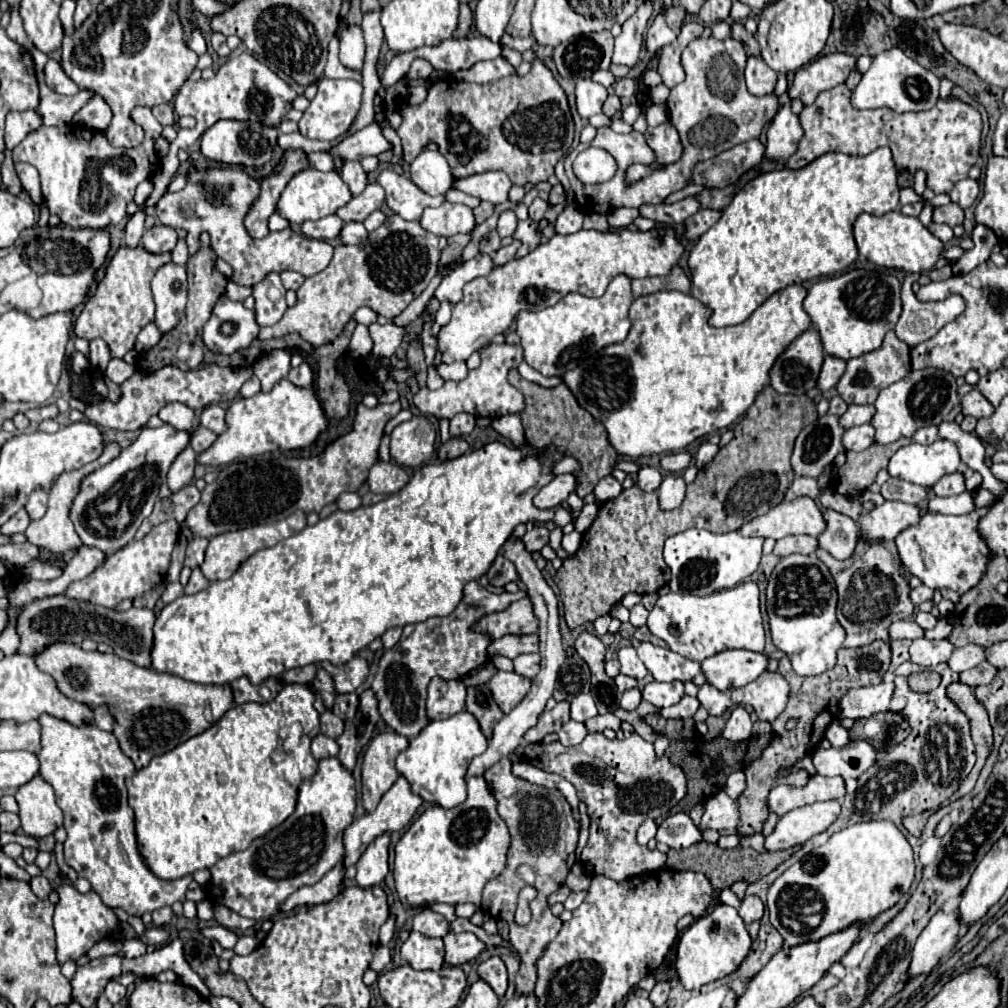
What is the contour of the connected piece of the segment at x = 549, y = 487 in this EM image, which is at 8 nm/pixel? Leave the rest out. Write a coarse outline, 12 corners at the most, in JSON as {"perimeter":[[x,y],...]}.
{"perimeter":[[573,474],[555,476],[533,498],[541,510],[557,508],[575,492]]}

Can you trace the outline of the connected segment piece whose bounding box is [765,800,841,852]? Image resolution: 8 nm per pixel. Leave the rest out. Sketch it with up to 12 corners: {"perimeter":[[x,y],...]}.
{"perimeter":[[837,800],[795,808],[777,820],[765,850],[787,850],[825,832]]}

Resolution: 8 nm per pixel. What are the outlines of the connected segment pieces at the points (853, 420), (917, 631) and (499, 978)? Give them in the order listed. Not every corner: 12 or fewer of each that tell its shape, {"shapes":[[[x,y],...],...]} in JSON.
{"shapes":[[[851,404],[839,418],[843,428],[867,424],[875,414],[873,406]],[[899,620],[889,626],[891,640],[923,638],[913,620]],[[499,956],[479,964],[479,976],[499,998],[507,990],[507,970]]]}

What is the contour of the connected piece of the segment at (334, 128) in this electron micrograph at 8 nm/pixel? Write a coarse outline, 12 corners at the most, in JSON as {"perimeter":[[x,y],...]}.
{"perimeter":[[321,78],[299,120],[305,138],[335,140],[361,106],[355,80]]}

